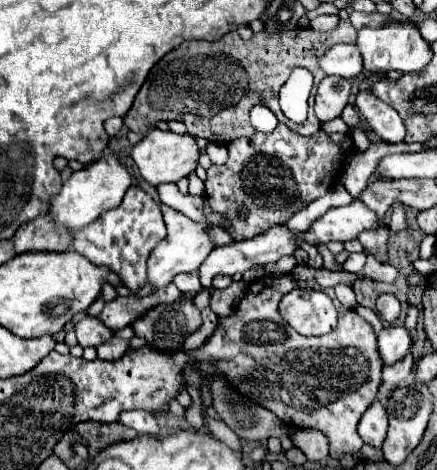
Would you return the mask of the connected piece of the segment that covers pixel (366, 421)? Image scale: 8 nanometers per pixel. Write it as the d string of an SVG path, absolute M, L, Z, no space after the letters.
M374 400L368 410L362 414L358 424L358 434L364 440L364 444L370 444L374 448L380 448L388 430L388 416L386 408L380 400Z

